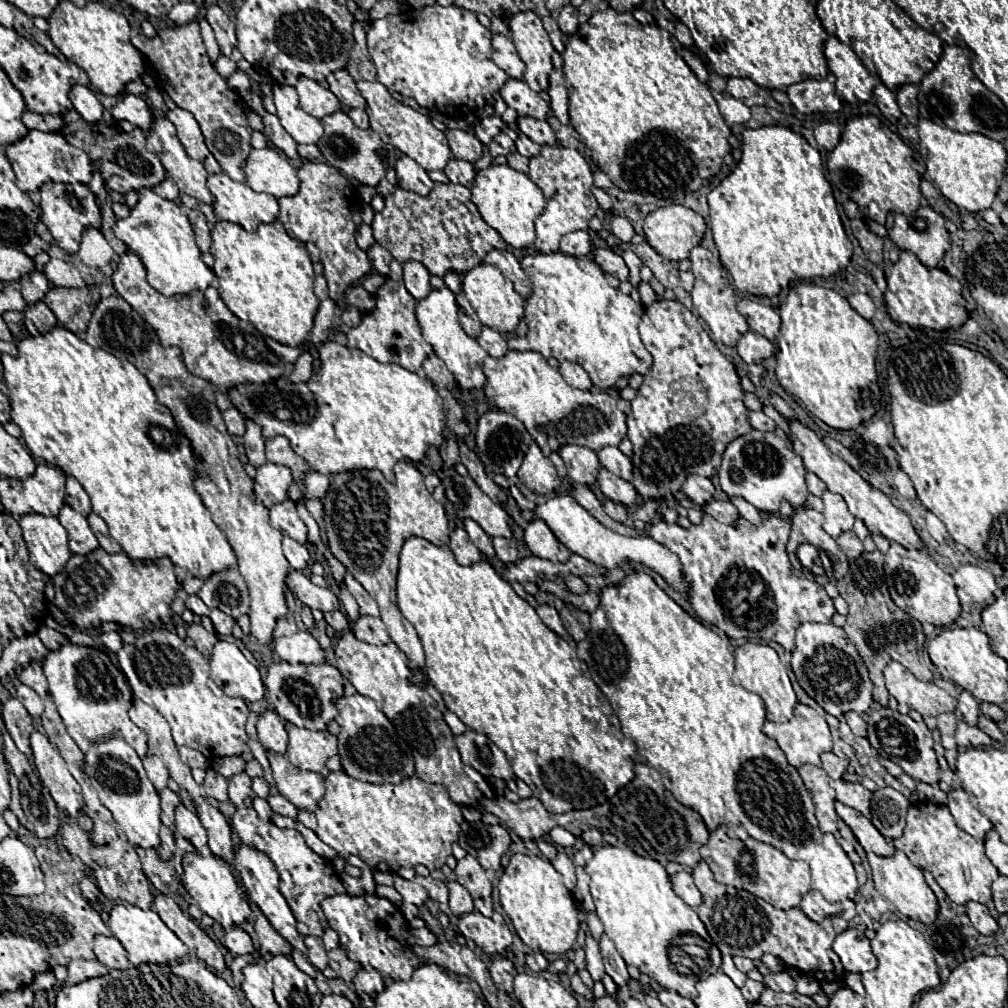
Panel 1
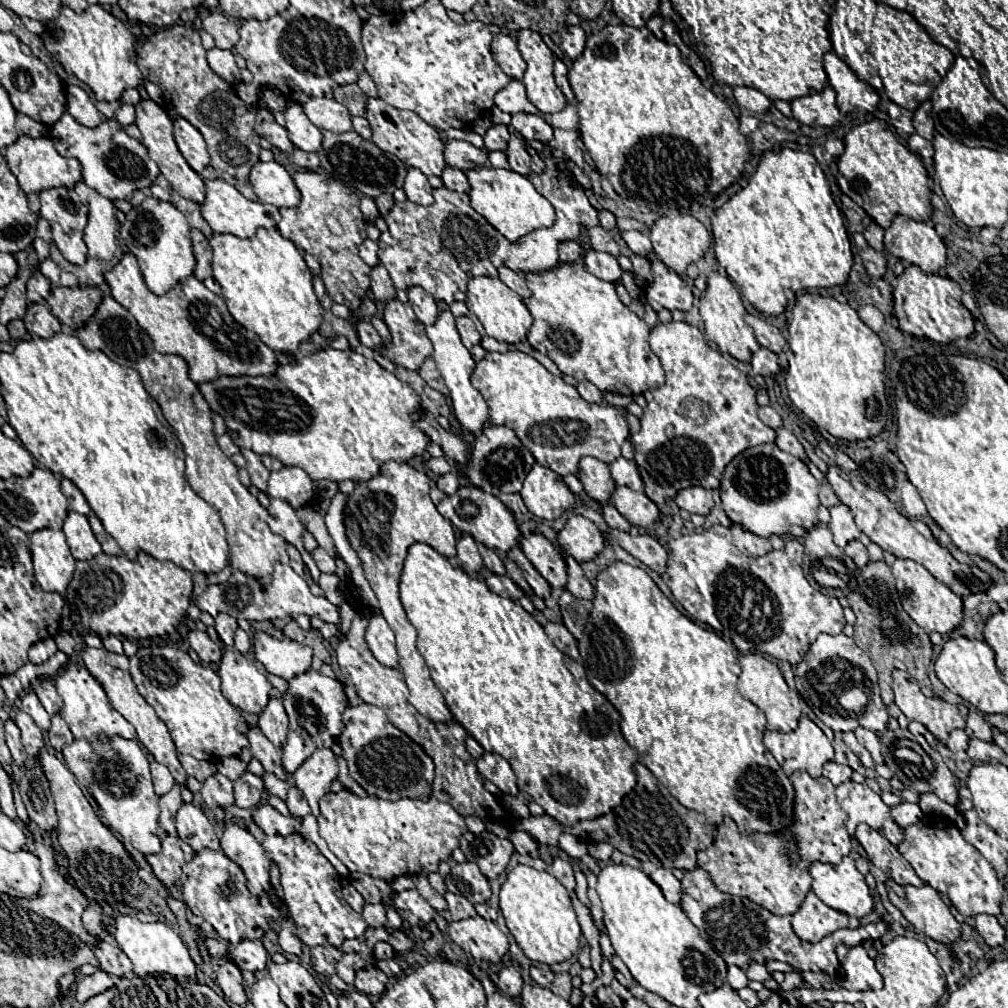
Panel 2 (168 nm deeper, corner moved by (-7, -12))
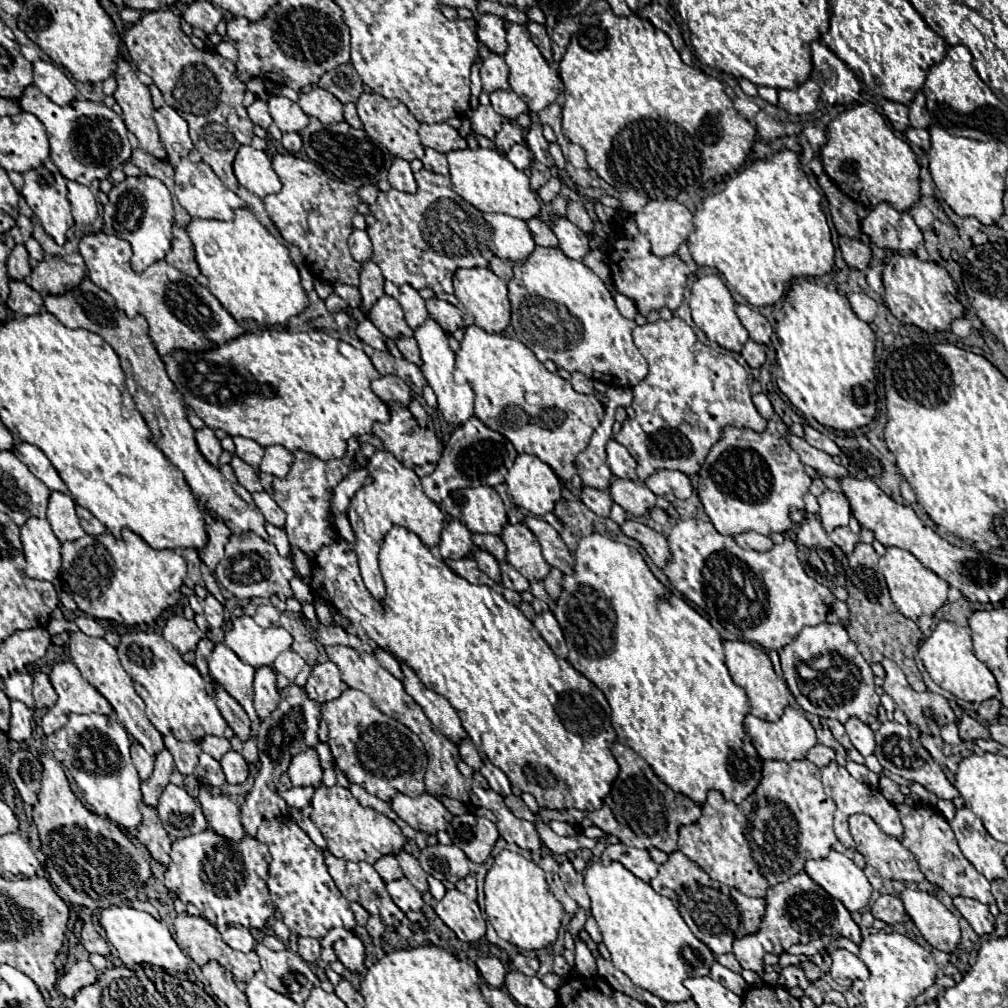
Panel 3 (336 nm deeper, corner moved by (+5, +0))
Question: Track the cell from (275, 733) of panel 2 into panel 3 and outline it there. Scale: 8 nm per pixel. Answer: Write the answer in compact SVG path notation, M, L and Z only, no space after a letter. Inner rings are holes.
M269 666L257 668L255 672L255 700L253 702L261 720L269 716L279 704L279 690L277 690L275 674Z

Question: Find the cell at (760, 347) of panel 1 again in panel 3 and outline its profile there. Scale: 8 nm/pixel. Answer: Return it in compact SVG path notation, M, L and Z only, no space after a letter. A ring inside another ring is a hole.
M747 340L747 344L741 350L741 356L751 368L761 368L761 364L765 362L765 348L753 340Z

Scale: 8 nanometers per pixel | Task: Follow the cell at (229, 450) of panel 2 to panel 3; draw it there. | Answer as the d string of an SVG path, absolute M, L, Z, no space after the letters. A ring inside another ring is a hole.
M201 428L201 430L197 430L197 434L195 434L195 438L197 438L197 444L199 444L199 450L201 450L201 454L213 464L213 466L217 466L217 460L219 460L219 456L221 456L221 452L223 452L223 448L221 448L221 444L219 444L219 440L217 440L217 436L215 436L215 432L211 430L211 428Z

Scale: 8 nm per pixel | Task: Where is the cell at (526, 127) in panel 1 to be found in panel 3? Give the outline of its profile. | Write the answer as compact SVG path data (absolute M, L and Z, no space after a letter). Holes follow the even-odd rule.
M499 90L499 92L493 92L489 98L491 98L493 110L509 120L517 120L519 114L527 112L527 104L513 90Z

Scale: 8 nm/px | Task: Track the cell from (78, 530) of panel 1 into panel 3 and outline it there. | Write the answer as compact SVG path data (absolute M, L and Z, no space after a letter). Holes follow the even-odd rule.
M51 492L49 508L47 508L47 520L57 536L59 542L71 542L85 536L79 518L75 514L75 502L69 494Z

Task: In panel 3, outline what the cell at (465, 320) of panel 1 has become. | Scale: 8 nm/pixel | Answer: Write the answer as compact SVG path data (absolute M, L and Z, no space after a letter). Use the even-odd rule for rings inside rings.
M431 298L431 300L427 300L427 310L441 324L441 328L445 332L453 334L459 326L463 326L463 314L461 314L461 310L455 308L453 304L449 304L449 302Z

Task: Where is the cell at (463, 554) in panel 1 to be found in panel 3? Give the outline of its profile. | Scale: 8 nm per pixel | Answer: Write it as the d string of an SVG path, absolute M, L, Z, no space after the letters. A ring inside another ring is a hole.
M451 520L441 534L439 552L443 560L461 560L473 552L471 532L461 524L461 520Z

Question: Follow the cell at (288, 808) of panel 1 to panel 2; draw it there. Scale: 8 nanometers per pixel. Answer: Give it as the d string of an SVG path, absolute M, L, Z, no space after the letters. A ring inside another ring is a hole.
M291 786L289 788L289 798L287 798L287 808L295 814L295 816L299 816L299 818L305 818L307 814L311 814L311 808L309 808L309 804L307 804L307 800L305 800L305 796L301 794L301 790L297 788L297 786Z

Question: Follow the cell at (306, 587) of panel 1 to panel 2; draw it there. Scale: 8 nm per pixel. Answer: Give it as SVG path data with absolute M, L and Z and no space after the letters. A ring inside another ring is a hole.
M275 562L271 584L267 588L257 578L247 576L241 570L233 570L233 574L229 576L229 580L225 584L209 586L201 596L195 598L195 602L203 612L209 612L211 616L215 616L217 612L225 612L233 618L245 618L245 620L261 622L261 620L271 620L271 618L307 614L307 616L317 616L323 622L331 622L331 624L339 622L337 606L333 606L327 598L313 596L309 592L307 582L291 566L281 564L281 562Z

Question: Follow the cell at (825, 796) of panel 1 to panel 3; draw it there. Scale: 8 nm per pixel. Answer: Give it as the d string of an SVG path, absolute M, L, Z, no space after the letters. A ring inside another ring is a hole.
M765 760L763 780L759 788L743 804L737 806L733 802L727 802L719 792L711 790L701 810L701 820L679 830L679 850L695 864L699 864L711 880L733 886L747 896L765 898L769 888L789 880L797 872L803 872L803 864L811 856L825 856L823 850L831 852L833 844L837 842L837 836L833 832L833 814L837 806L823 790L819 768L809 760Z

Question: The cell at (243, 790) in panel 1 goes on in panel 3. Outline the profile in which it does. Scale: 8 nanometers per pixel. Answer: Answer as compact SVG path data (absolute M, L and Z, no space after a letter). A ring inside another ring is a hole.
M231 750L221 758L221 768L225 772L225 778L229 784L243 784L249 776L249 764L245 762L245 758Z

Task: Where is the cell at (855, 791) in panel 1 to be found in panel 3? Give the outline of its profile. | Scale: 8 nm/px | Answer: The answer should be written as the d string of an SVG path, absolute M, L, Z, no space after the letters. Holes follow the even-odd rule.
M829 762L823 770L821 770L821 776L823 776L823 788L827 792L827 796L831 796L837 804L837 812L835 812L835 834L839 838L839 842L849 848L851 846L851 840L849 840L849 824L847 824L847 818L851 814L867 814L873 818L873 822L889 836L893 838L901 838L903 836L903 826L899 822L899 816L897 816L897 810L891 802L887 802L879 792L871 790L869 786L861 784L859 780L855 780L843 766L839 766L837 762Z

